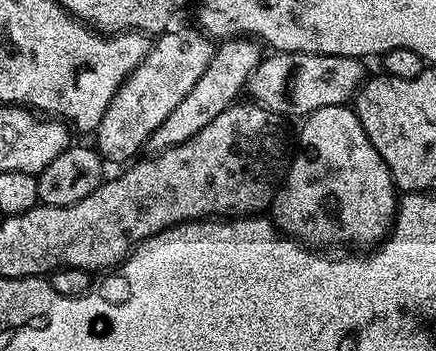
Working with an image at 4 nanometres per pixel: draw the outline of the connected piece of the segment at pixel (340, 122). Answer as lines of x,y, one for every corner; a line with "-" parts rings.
355,108
319,109
303,118
301,125
304,126
300,129
300,150
291,158
286,176
270,206
270,217
276,228
309,247
379,245
388,236
396,219
398,190
382,155
378,155
370,139
366,139
366,131
362,131

